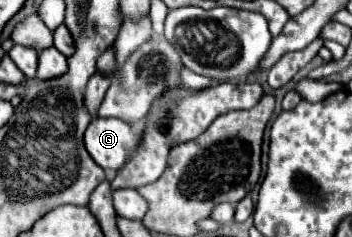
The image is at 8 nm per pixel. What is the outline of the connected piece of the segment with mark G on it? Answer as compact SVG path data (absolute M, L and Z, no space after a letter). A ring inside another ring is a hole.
M93 117L85 131L85 147L93 161L103 169L121 169L137 145L143 131L135 131L121 119Z

